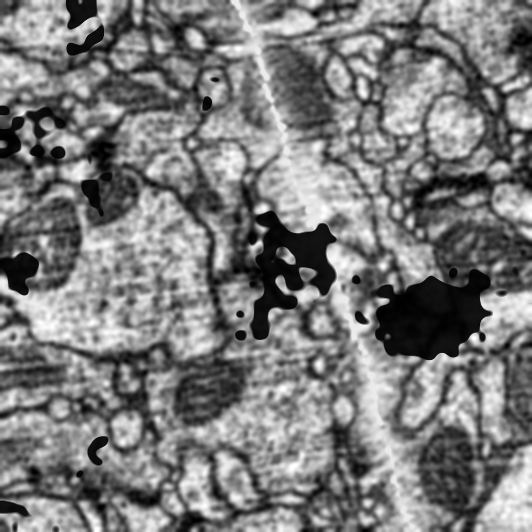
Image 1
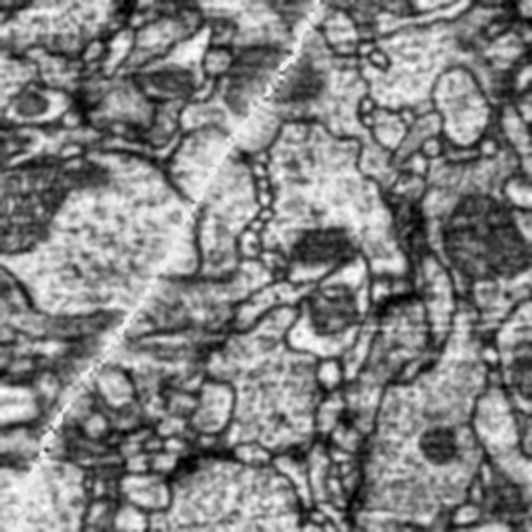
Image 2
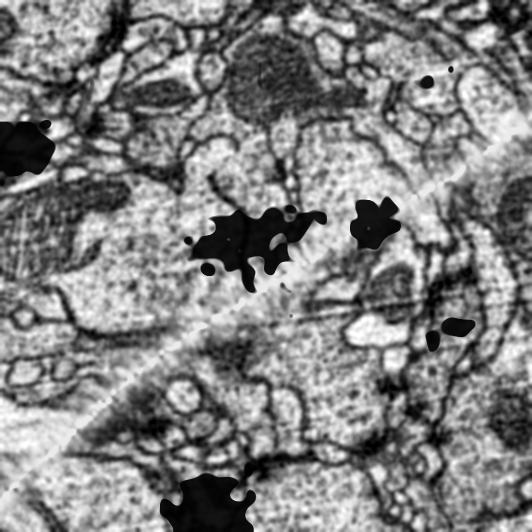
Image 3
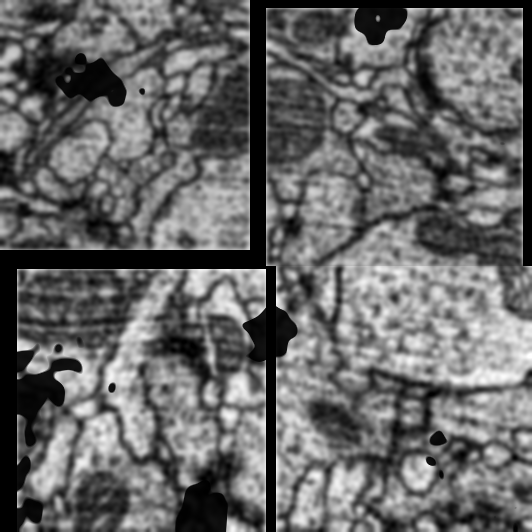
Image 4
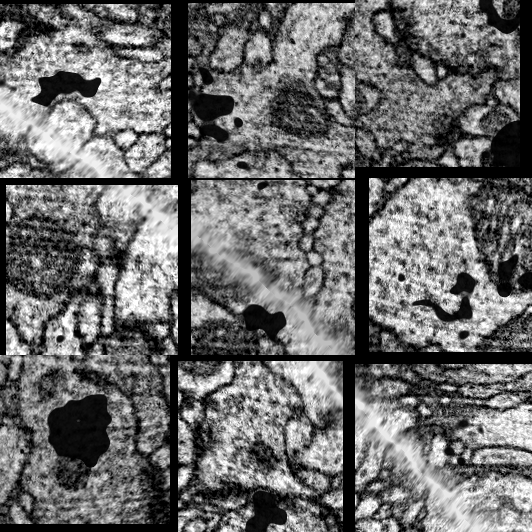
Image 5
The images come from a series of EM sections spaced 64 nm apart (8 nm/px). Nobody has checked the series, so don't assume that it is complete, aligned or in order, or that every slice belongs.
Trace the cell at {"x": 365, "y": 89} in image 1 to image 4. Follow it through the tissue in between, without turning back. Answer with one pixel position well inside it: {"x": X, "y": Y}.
{"x": 173, "y": 104}

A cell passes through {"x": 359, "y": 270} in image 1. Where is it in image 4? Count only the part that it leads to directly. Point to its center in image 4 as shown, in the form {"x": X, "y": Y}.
{"x": 226, "y": 348}

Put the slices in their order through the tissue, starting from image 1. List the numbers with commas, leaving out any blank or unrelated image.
1, 4, 3, 2, 5

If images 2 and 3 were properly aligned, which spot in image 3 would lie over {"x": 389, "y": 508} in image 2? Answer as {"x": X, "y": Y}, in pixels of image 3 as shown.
{"x": 465, "y": 491}

